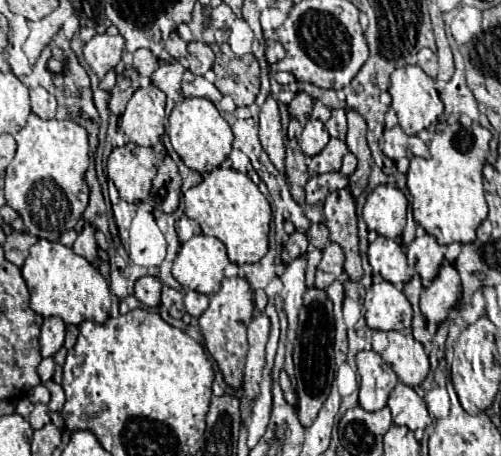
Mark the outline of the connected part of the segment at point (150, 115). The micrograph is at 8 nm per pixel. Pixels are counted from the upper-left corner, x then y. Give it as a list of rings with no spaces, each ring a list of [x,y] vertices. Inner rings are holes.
[[[155,85],[147,89],[137,89],[127,103],[125,113],[121,115],[121,129],[129,141],[153,147],[165,132],[166,95]]]

